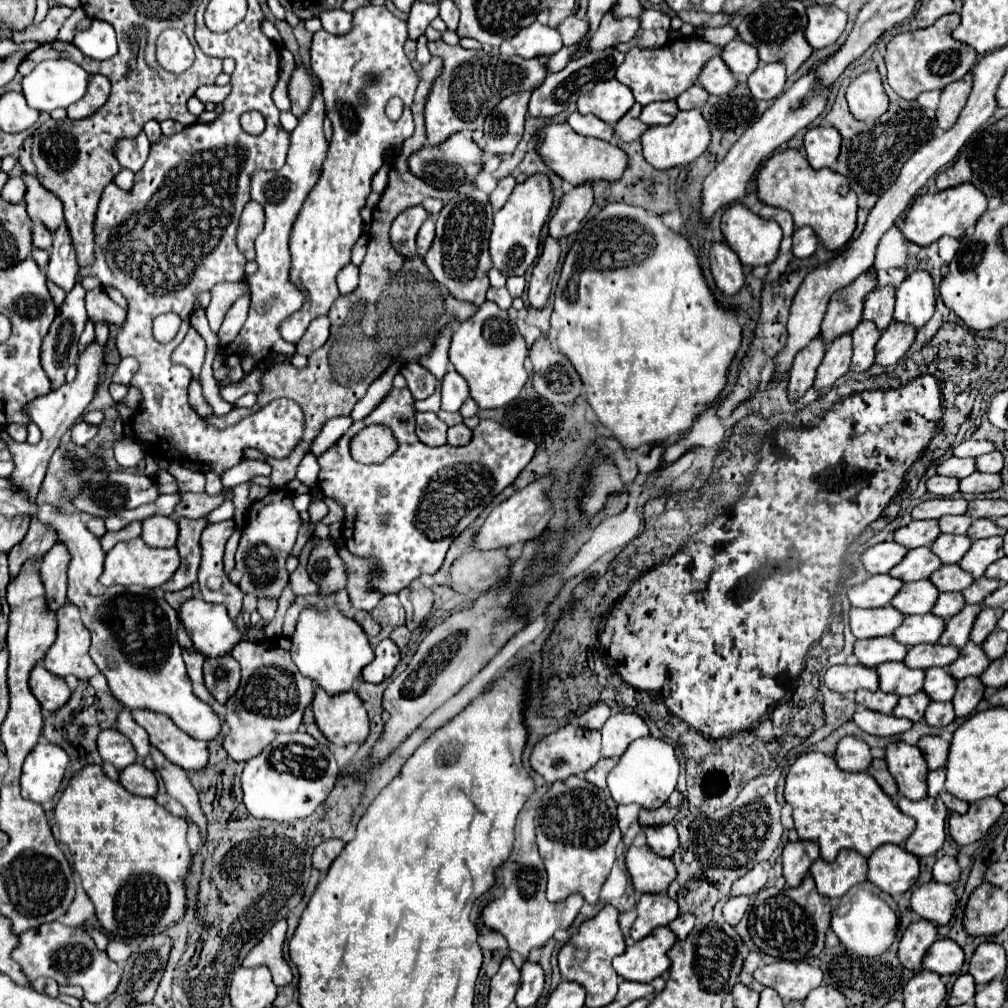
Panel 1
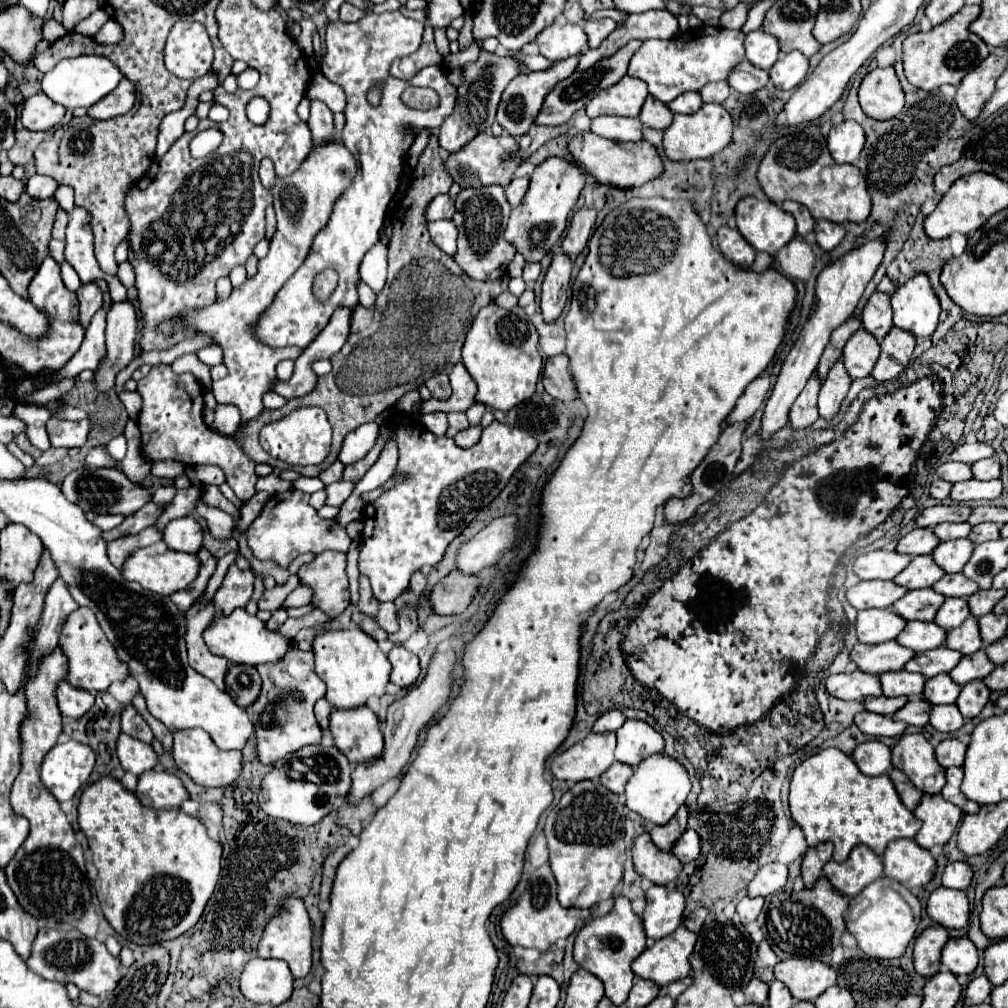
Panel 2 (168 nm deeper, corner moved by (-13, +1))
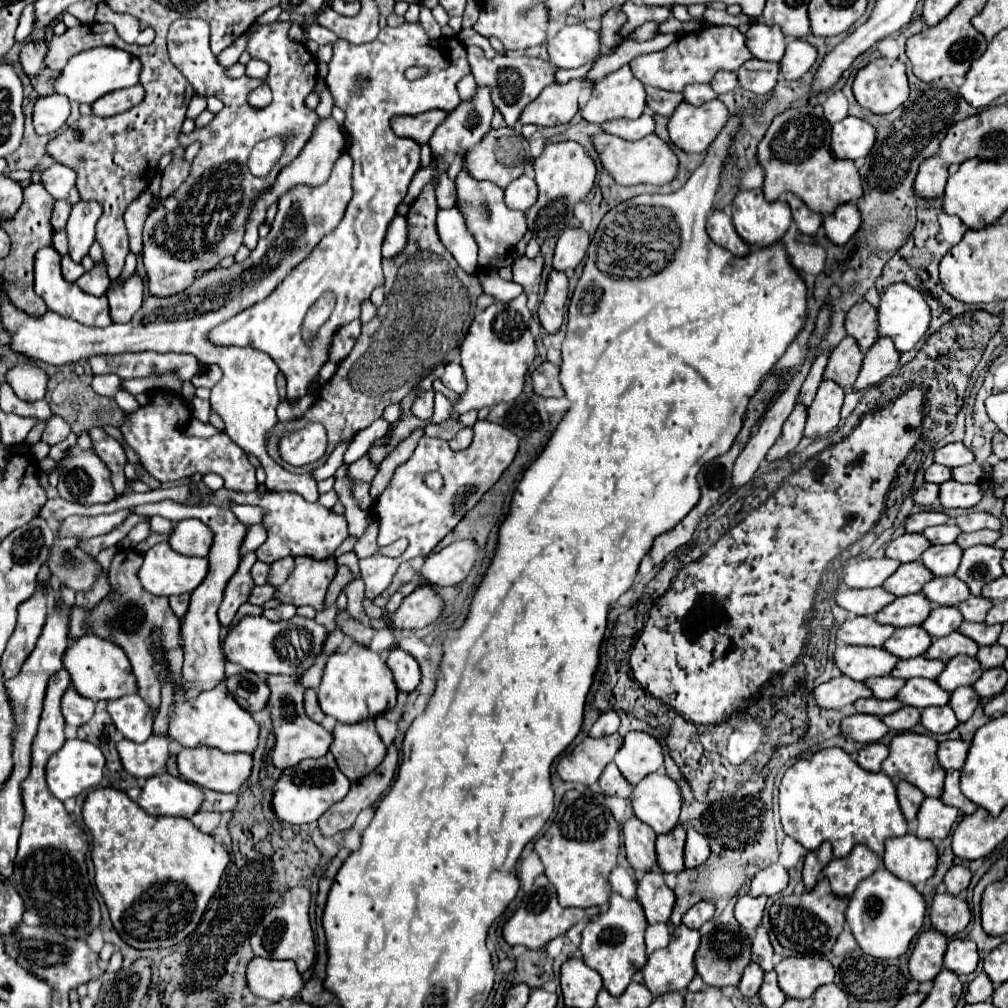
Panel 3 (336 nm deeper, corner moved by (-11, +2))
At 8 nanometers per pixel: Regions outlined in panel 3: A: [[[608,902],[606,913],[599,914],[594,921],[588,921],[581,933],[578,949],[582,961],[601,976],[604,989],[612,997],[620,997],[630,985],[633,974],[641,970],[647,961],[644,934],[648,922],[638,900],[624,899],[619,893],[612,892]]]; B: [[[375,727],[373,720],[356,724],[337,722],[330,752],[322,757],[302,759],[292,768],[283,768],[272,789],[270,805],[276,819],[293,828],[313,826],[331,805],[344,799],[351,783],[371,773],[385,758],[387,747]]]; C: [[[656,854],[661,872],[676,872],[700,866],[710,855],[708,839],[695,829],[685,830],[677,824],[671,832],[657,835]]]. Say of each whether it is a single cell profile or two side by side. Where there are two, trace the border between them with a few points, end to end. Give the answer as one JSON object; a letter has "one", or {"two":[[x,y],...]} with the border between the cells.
{"A":"one","B":{"two":[[330,752],[340,771],[351,782]]},"C":{"two":[[686,831],[683,845],[684,866]]}}

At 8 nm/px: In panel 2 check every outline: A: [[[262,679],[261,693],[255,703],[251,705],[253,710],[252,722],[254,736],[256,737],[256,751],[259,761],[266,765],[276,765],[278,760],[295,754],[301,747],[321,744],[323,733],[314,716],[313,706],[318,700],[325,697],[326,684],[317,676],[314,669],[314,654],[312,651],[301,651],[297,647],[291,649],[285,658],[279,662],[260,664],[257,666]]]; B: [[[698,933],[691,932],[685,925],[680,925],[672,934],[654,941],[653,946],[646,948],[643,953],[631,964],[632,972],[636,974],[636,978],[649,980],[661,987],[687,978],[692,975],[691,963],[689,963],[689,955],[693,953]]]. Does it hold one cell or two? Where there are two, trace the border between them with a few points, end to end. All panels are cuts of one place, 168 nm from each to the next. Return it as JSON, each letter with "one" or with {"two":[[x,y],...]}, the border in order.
{"A":"one","B":"one"}

